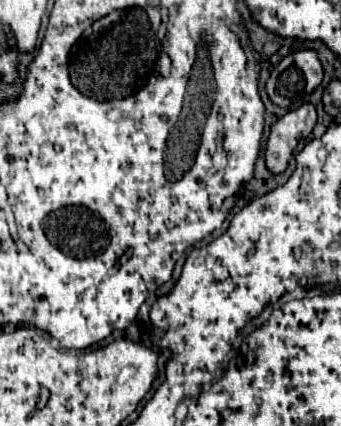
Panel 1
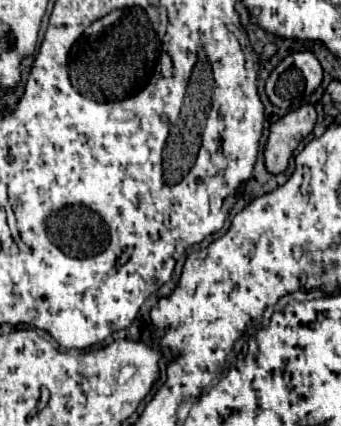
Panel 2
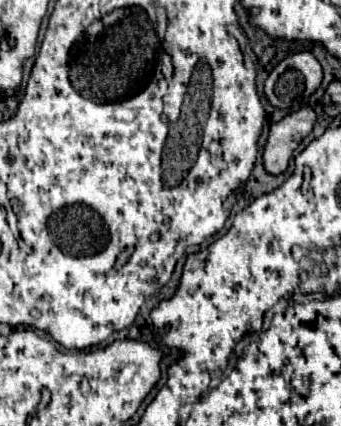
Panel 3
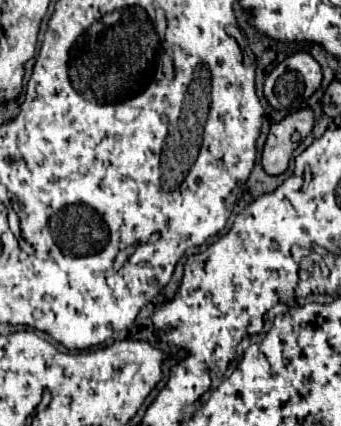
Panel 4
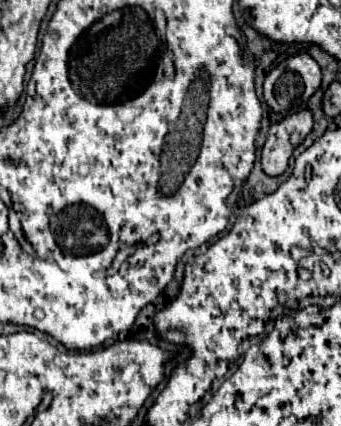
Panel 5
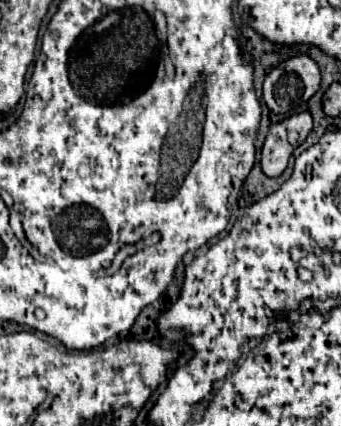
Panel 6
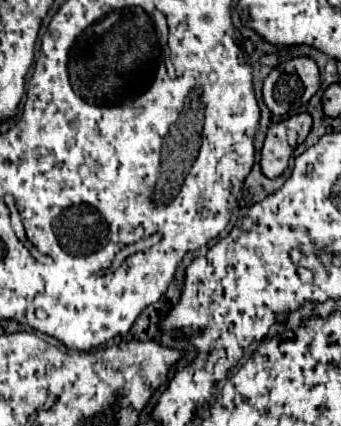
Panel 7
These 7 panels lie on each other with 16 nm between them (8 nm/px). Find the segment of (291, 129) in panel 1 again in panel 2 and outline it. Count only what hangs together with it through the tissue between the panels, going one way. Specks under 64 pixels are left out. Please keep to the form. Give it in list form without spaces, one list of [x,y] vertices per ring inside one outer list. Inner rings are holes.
[[[304,104],[298,110],[288,112],[276,124],[270,126],[268,144],[264,150],[266,170],[280,174],[288,168],[294,148],[298,146],[298,136],[308,136],[316,124],[316,110],[312,104]]]

